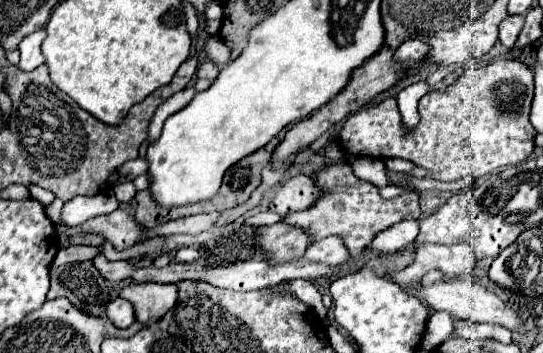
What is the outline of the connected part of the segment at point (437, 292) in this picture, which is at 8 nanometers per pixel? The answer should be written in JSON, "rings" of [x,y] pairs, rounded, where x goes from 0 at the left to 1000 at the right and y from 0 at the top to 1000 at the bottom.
{"rings":[[[814,790],[799,807],[770,807],[762,819],[762,836],[785,853],[785,864],[796,881],[821,881],[832,898],[843,904],[866,904],[866,909],[895,909],[895,915],[917,915],[943,938],[961,938],[961,909],[954,904],[954,881],[932,870],[921,841],[902,830],[895,813],[880,807],[869,790]]]}

